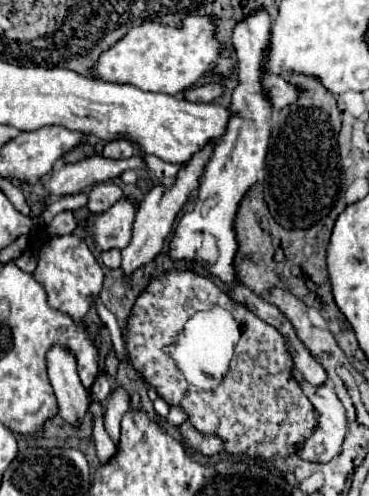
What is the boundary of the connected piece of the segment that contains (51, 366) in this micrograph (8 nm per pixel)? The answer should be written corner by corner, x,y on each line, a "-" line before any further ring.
59,344
47,350
47,376
59,402
59,414
67,424
77,426
85,416
89,396
77,374
75,354

